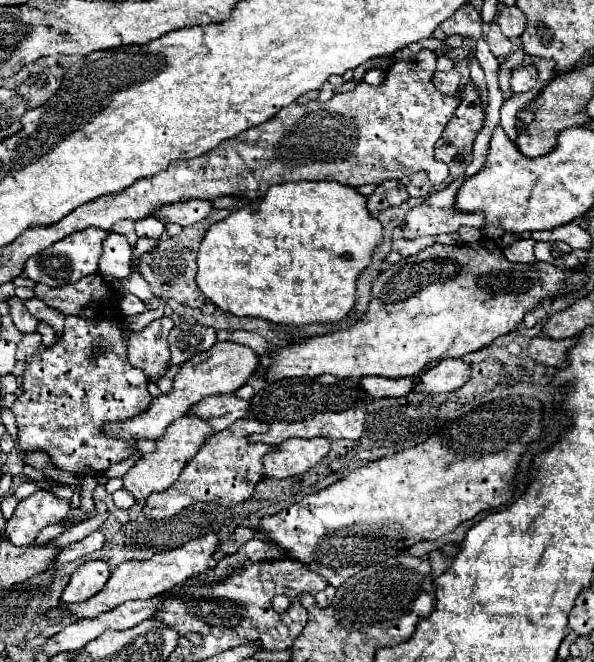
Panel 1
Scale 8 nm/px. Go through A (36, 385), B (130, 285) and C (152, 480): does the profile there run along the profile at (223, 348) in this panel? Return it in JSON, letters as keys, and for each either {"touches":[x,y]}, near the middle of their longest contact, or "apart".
{"A":{"touches":[123,422]},"B":"apart","C":{"touches":[169,425]}}

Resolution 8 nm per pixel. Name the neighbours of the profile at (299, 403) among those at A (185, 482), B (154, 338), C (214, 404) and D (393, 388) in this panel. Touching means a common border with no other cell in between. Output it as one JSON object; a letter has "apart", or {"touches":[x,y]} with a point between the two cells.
{"A":{"touches":[260,432]},"B":"apart","C":{"touches":[250,407]},"D":{"touches":[364,389]}}

